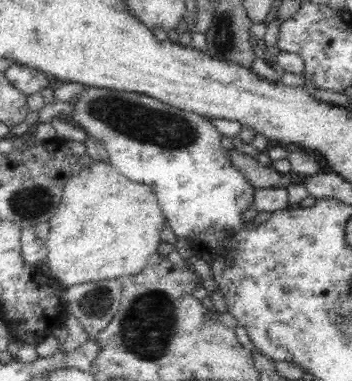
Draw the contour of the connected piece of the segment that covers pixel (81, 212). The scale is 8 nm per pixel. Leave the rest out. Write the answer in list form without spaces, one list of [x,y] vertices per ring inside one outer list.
[[[110,162],[90,163],[66,181],[59,208],[49,222],[51,229],[46,239],[49,277],[57,281],[61,290],[67,290],[83,283],[136,275],[147,265],[149,257],[158,251],[165,222],[162,207],[151,186],[128,180]]]

